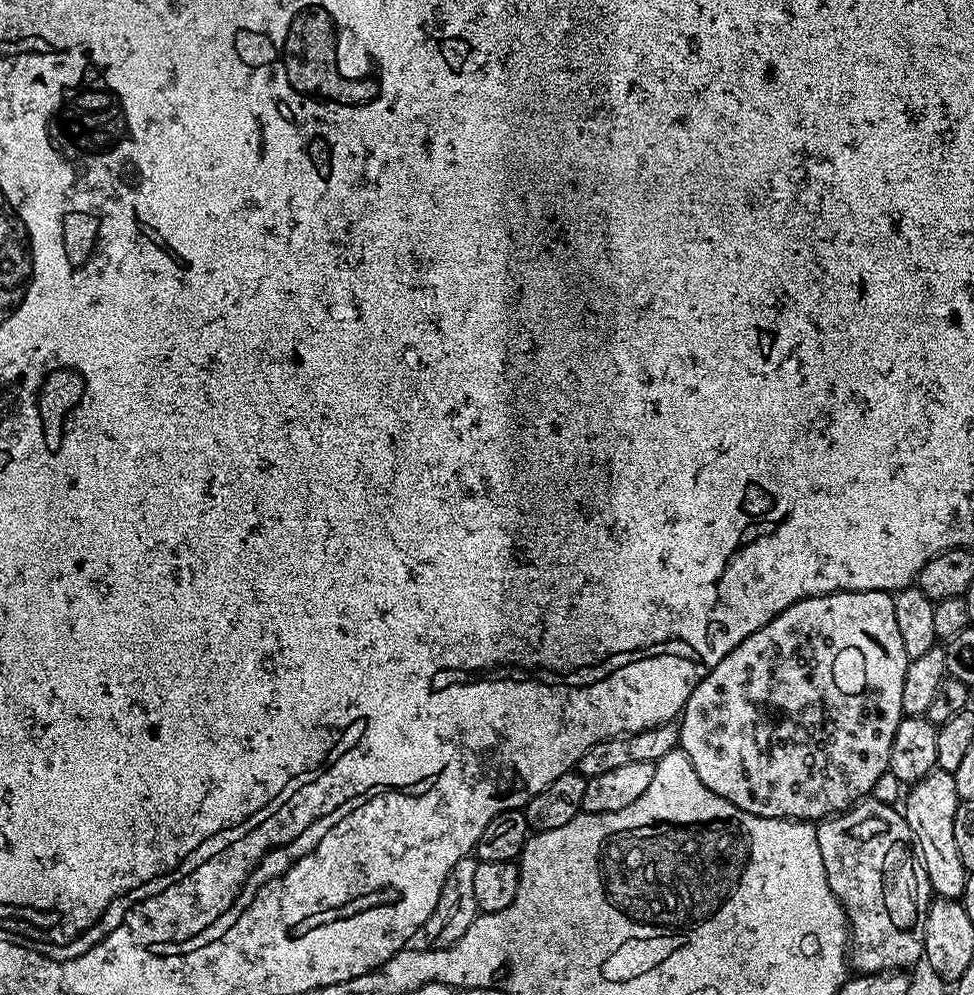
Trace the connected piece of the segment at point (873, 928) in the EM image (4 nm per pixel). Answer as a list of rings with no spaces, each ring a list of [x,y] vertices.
[[[865,798],[859,804],[854,804],[846,811],[827,820],[819,821],[816,837],[818,850],[822,850],[822,862],[826,870],[826,882],[830,890],[840,900],[844,912],[848,915],[850,929],[850,964],[857,973],[871,974],[873,972],[894,972],[897,970],[911,969],[911,964],[916,964],[925,959],[924,931],[928,912],[906,912],[896,898],[896,886],[892,882],[892,862],[896,856],[892,850],[898,850],[898,856],[904,850],[904,842],[900,838],[912,836],[911,828],[904,820],[903,815],[893,805],[883,804],[873,798]]]

